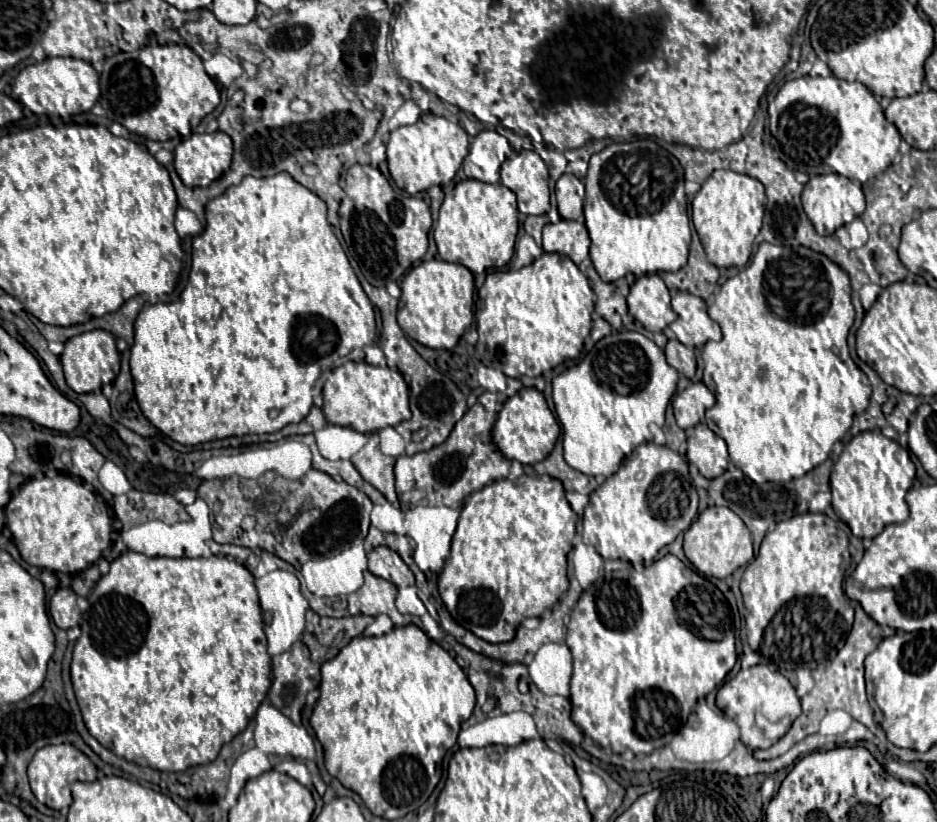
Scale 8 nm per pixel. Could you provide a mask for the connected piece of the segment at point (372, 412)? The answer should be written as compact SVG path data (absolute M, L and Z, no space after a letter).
M345 362L335 368L323 386L323 414L329 424L347 426L369 434L387 426L397 426L411 418L409 388L397 370L371 366L367 362Z

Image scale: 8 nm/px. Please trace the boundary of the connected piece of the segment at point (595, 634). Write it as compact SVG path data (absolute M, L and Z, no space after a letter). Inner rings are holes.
M673 554L653 562L645 572L611 572L601 586L591 586L581 594L567 624L567 646L573 654L571 718L593 742L603 748L611 746L615 754L625 750L649 754L671 742L697 700L715 690L737 662L733 622L725 596Z

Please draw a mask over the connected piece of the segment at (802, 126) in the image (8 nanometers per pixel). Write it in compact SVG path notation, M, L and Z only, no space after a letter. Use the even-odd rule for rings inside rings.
M803 76L785 82L775 100L769 104L769 122L771 134L781 144L781 160L791 170L799 170L809 176L837 172L841 176L847 176L851 182L863 184L869 178L875 178L877 174L885 172L899 154L899 130L885 118L883 108L861 82L847 82L835 76Z

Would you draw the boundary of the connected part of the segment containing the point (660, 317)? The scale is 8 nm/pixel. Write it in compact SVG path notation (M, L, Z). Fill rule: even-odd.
M657 274L639 278L627 296L629 314L639 320L649 332L661 332L677 314L671 310L671 296L665 282Z

